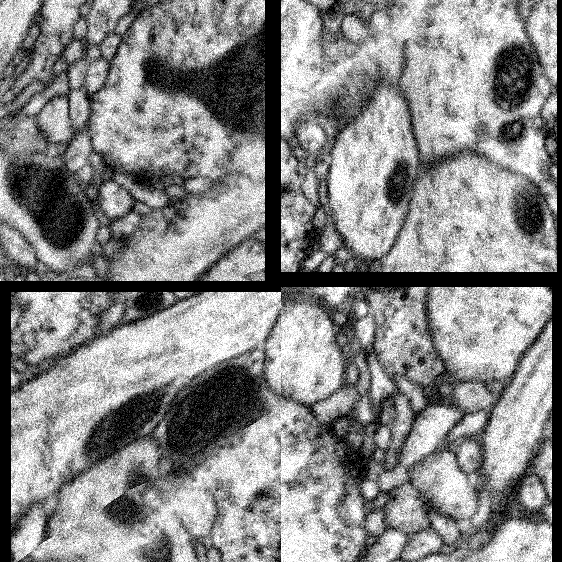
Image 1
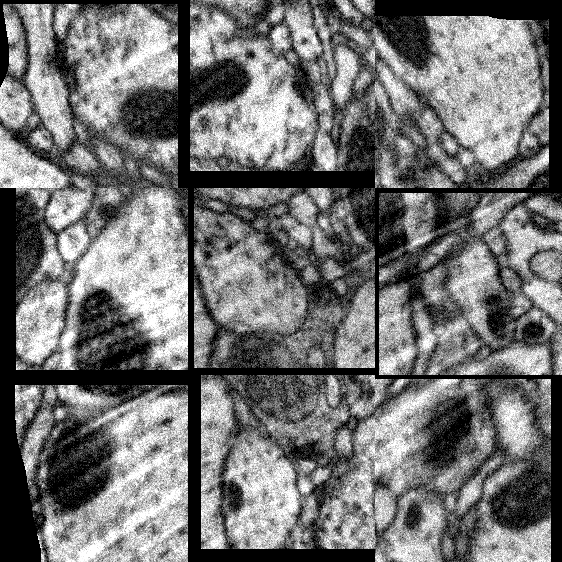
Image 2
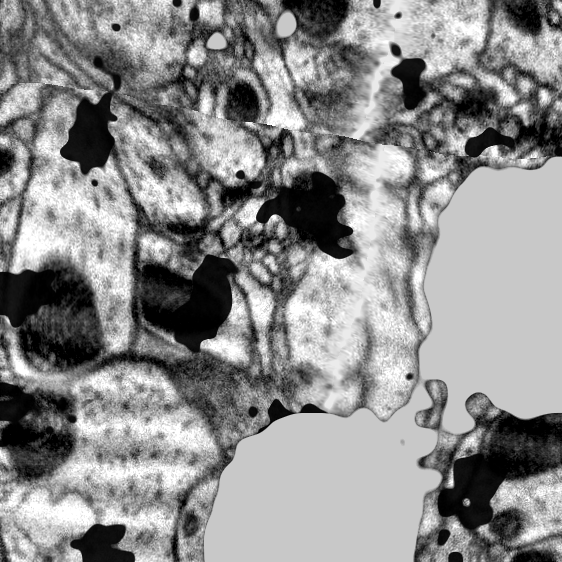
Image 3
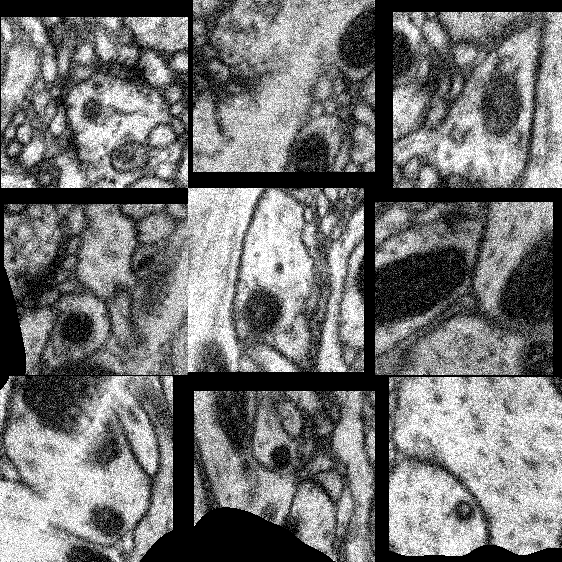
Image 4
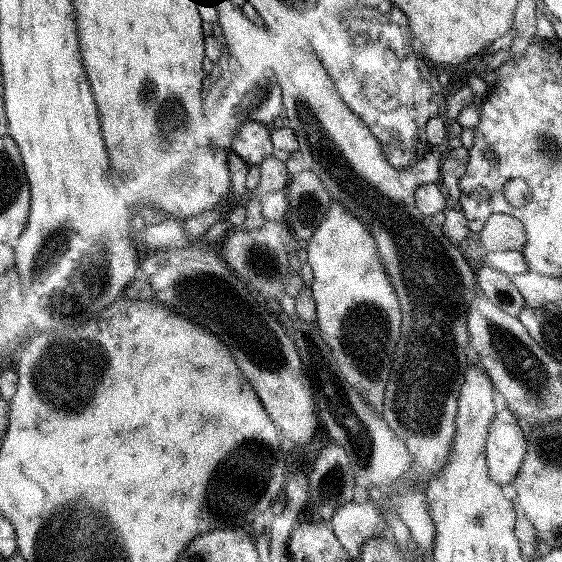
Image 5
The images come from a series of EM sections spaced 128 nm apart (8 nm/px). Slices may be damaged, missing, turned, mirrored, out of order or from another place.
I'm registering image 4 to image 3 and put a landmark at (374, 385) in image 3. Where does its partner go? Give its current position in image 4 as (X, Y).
(222, 348)

